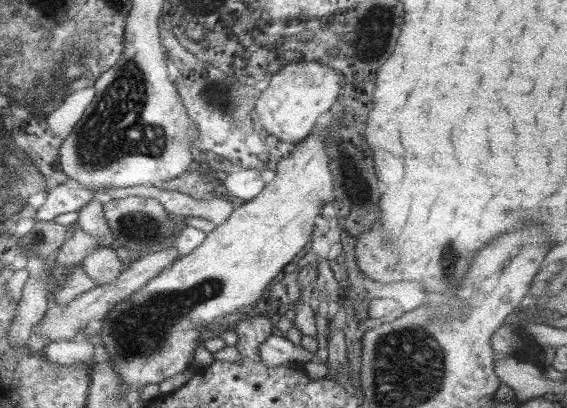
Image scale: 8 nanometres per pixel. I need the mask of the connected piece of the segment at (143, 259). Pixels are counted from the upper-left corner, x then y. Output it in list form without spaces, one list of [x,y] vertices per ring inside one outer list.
[[[166,248],[160,252],[141,255],[139,259],[131,262],[126,269],[122,270],[120,275],[108,285],[102,284],[96,286],[88,292],[77,295],[66,307],[57,306],[53,302],[53,293],[47,297],[47,310],[41,322],[34,326],[35,333],[46,338],[47,344],[52,342],[60,342],[62,340],[70,340],[74,335],[78,334],[86,326],[97,325],[101,322],[112,308],[128,298],[130,294],[136,292],[146,285],[146,282],[170,266],[174,259],[178,259],[178,252],[174,248]]]

